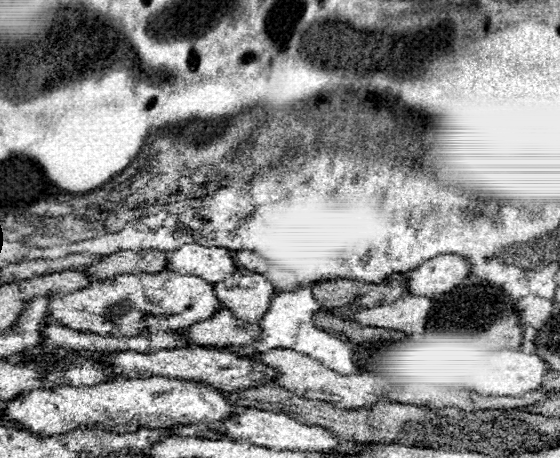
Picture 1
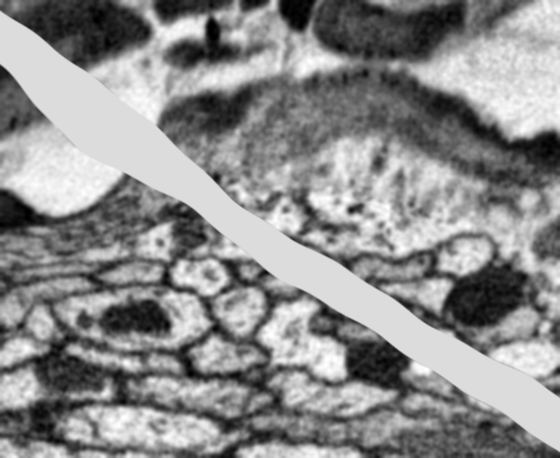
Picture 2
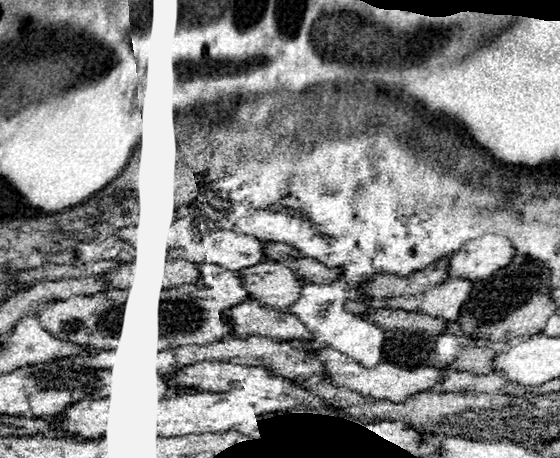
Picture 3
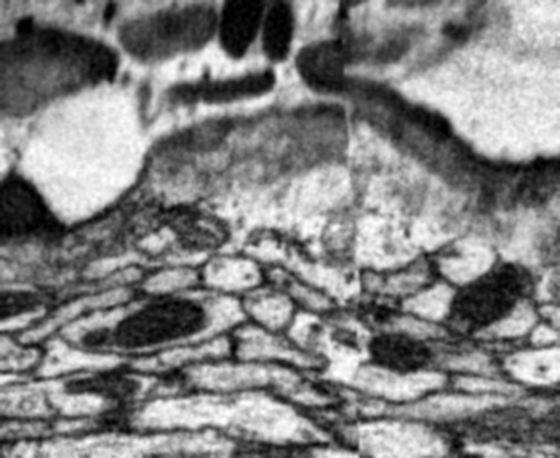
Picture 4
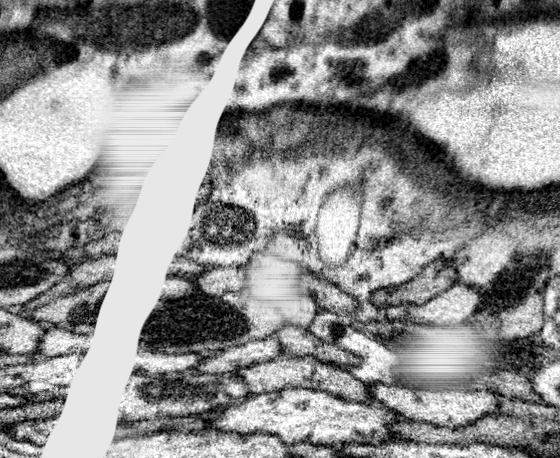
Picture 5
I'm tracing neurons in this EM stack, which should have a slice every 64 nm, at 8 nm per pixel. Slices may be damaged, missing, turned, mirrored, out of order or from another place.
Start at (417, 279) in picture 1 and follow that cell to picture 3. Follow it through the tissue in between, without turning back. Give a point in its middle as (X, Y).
(479, 259)

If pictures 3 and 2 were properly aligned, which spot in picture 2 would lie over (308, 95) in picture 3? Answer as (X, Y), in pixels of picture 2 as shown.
(313, 88)

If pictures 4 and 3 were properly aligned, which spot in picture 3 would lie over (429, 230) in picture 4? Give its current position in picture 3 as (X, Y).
(450, 232)

